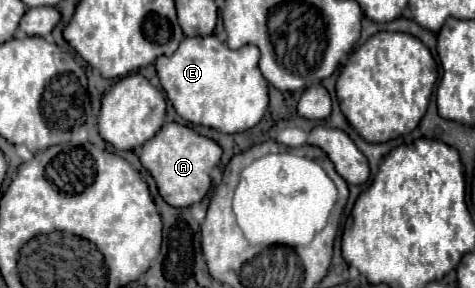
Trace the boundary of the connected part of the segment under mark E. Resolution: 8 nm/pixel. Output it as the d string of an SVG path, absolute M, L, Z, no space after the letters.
M207 35L207 37L185 37L179 49L171 57L167 55L159 57L155 61L155 67L157 67L161 87L165 89L175 111L185 121L195 125L207 125L223 133L239 133L257 125L267 111L267 103L269 103L267 81L261 75L257 61L259 61L259 47L245 45L241 49L229 49L227 43L219 41L215 35Z

